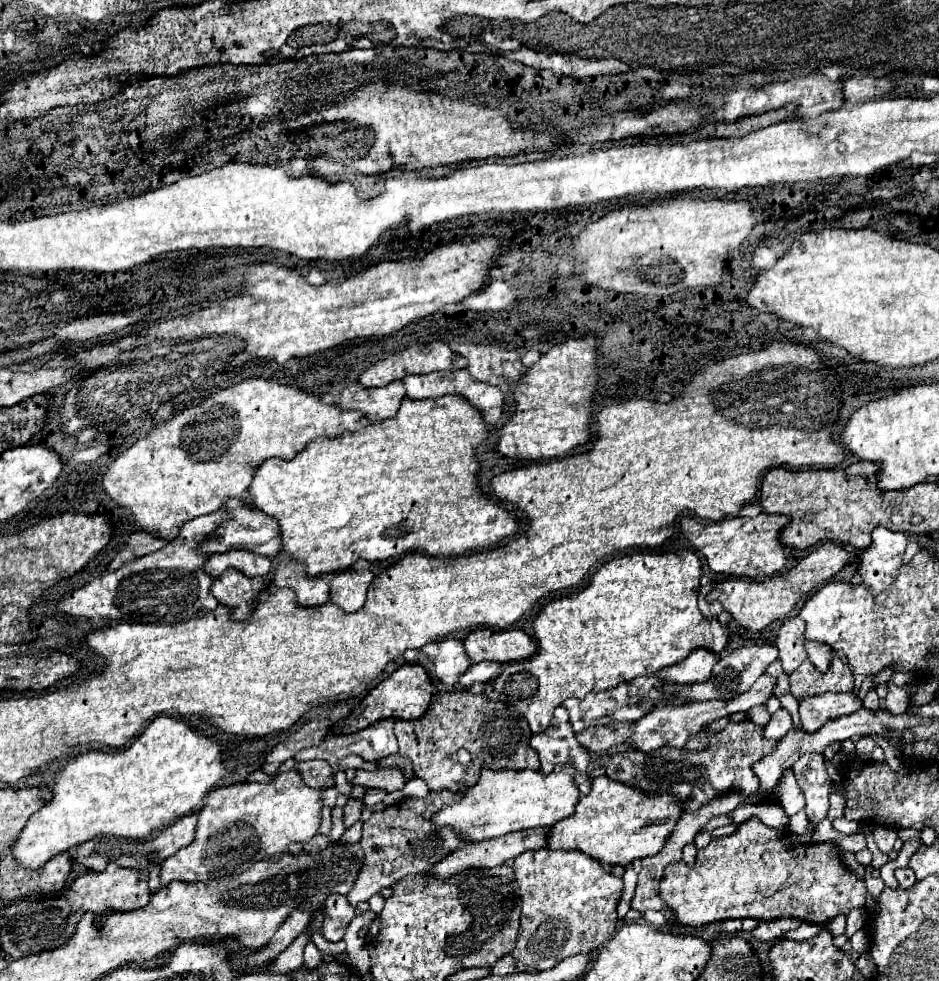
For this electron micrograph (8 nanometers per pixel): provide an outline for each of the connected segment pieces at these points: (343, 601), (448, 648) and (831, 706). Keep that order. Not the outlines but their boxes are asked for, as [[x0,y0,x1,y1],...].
[[330,569,374,613],[434,637,472,685],[800,693,860,733]]

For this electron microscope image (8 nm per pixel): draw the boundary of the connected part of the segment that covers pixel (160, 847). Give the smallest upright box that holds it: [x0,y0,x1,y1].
[72,813,198,871]

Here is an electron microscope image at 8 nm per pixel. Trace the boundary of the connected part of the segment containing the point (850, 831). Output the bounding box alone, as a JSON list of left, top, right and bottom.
[832,817,858,835]

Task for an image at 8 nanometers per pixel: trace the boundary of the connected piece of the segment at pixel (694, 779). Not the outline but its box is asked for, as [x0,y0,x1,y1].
[590,719,776,811]

